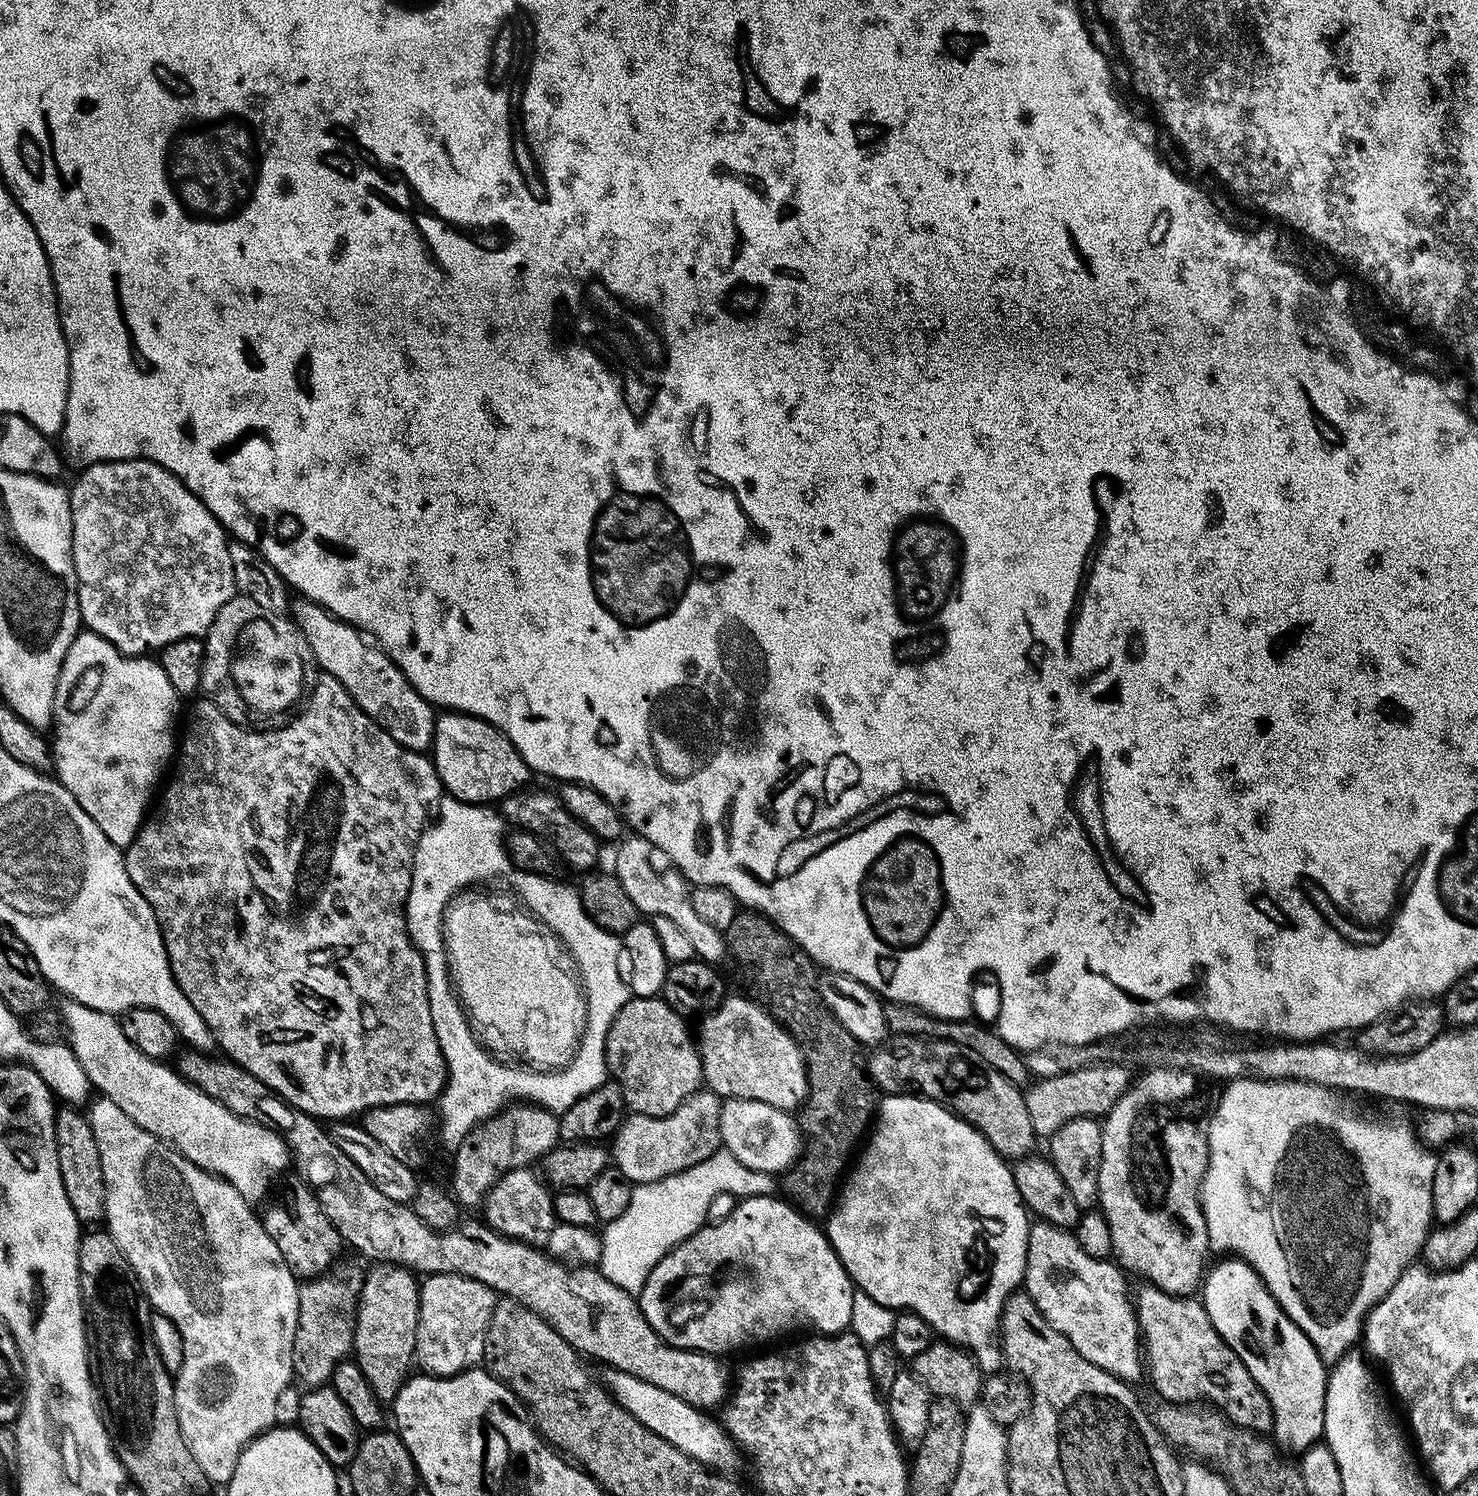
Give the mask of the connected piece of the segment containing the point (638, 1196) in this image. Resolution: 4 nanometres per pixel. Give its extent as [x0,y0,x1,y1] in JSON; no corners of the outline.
[599,1150,777,1294]

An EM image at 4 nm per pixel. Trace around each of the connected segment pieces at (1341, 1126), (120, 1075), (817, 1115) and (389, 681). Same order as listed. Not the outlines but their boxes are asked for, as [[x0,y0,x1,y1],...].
[[1200,1080,1437,1362],[58,999,290,1205],[726,911,878,1217],[290,599,437,753]]

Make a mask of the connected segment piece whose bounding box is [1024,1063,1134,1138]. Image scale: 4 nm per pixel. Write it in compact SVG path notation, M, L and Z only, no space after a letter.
M1123 1063L1092 1064L1088 1068L1074 1070L1070 1074L1058 1074L1045 1080L1037 1079L1036 1085L1033 1083L1024 1092L1026 1110L1030 1110L1030 1122L1034 1122L1037 1137L1052 1137L1058 1130L1062 1130L1062 1126L1066 1126L1066 1122L1074 1122L1074 1118L1107 1116L1114 1102L1122 1098L1122 1094L1134 1079L1133 1073L1128 1073L1124 1067Z

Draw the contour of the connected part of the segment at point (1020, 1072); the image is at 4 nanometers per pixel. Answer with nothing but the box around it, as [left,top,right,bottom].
[884,1002,1030,1086]

